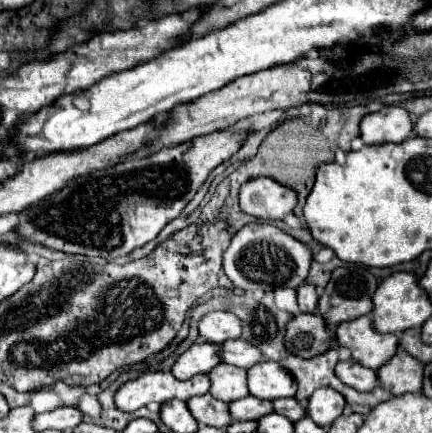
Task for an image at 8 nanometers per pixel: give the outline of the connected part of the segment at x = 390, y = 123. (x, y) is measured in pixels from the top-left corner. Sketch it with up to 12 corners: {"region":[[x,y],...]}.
{"region":[[394,105],[366,115],[366,145],[400,143],[412,135],[410,113]]}

